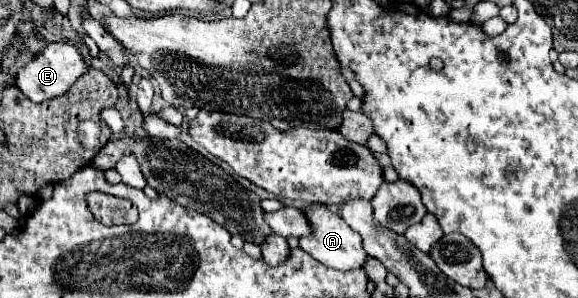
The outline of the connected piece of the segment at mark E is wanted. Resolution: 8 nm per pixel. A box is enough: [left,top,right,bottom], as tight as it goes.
[16,43,88,103]

